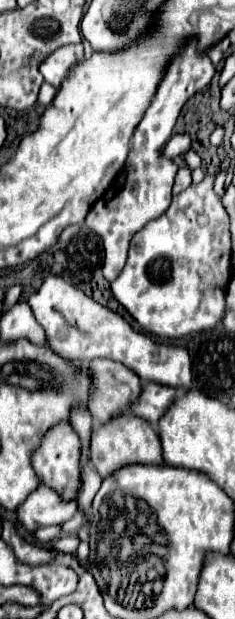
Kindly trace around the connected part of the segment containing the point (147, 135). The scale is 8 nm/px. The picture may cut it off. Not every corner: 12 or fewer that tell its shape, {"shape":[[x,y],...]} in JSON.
{"shape":[[188,43],[136,127],[126,167],[84,225],[124,269],[134,233],[170,207],[162,151],[184,103],[214,77]]}

